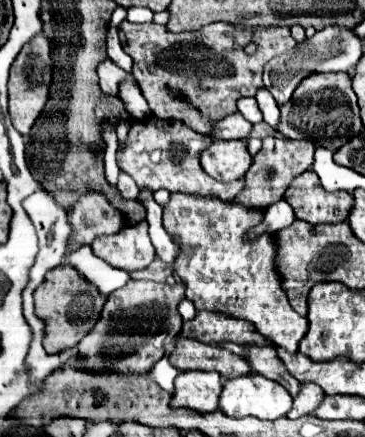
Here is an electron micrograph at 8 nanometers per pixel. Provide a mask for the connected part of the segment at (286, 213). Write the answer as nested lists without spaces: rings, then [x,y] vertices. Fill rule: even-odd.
[[[279,200],[279,202],[275,202],[273,206],[267,208],[265,218],[263,218],[263,224],[261,224],[257,230],[253,230],[251,234],[253,234],[253,236],[257,236],[257,234],[261,234],[261,232],[271,232],[271,234],[273,234],[273,232],[279,232],[279,230],[283,230],[285,226],[289,226],[293,220],[295,220],[293,208],[291,208],[285,200]]]

